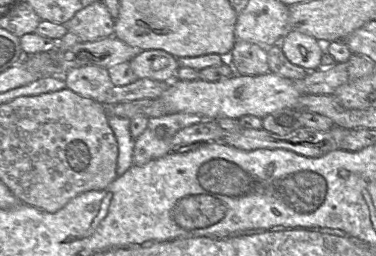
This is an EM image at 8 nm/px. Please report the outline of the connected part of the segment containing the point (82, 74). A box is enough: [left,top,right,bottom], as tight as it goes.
[63,65,114,100]

